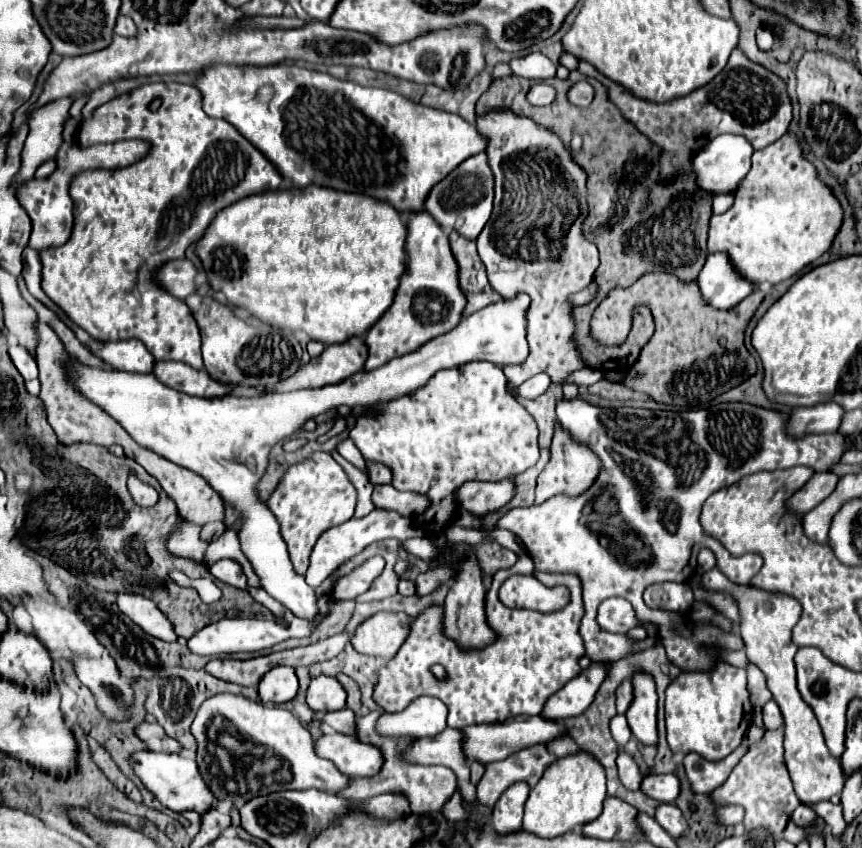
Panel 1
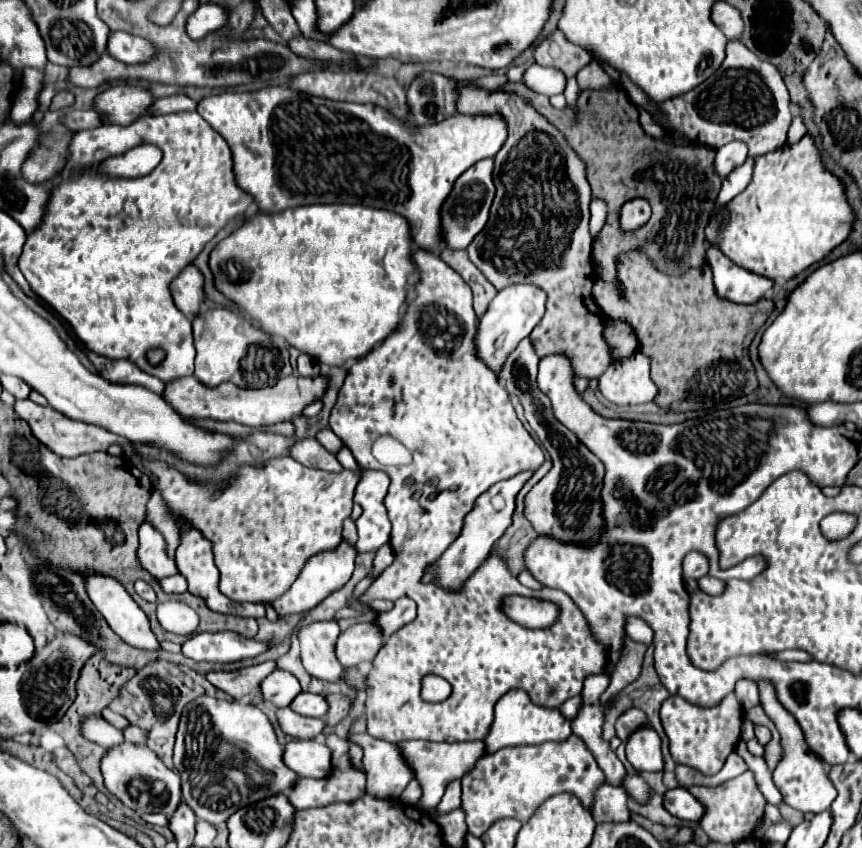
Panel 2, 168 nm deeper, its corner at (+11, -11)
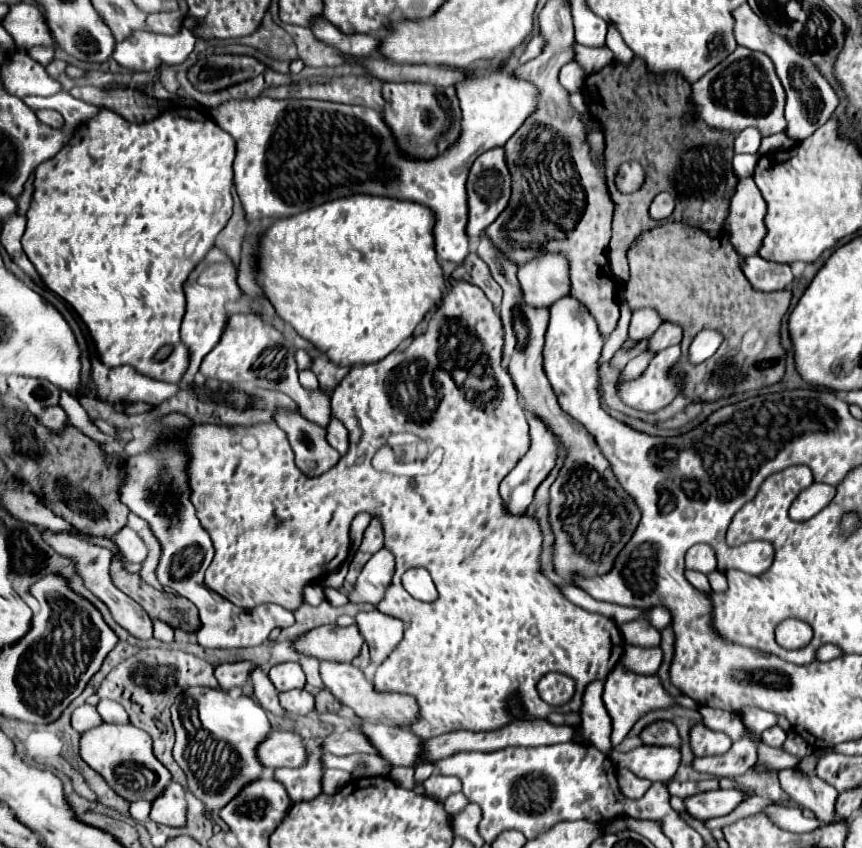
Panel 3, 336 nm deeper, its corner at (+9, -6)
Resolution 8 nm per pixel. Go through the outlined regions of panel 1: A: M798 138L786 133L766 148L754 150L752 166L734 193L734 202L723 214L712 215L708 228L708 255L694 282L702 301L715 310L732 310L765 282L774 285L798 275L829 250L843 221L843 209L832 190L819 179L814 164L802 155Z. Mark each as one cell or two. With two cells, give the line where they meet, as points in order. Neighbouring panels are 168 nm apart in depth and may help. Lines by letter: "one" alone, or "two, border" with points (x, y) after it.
A: two, border (708, 254), (722, 252), (728, 258), (733, 269), (742, 278), (757, 287)

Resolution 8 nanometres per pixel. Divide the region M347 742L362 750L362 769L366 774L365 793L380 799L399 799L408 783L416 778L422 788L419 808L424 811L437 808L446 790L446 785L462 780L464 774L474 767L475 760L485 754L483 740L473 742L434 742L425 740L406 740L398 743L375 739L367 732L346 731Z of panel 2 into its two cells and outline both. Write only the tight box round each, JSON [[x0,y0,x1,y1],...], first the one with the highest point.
[[344,731,414,799],[398,740,485,811]]

